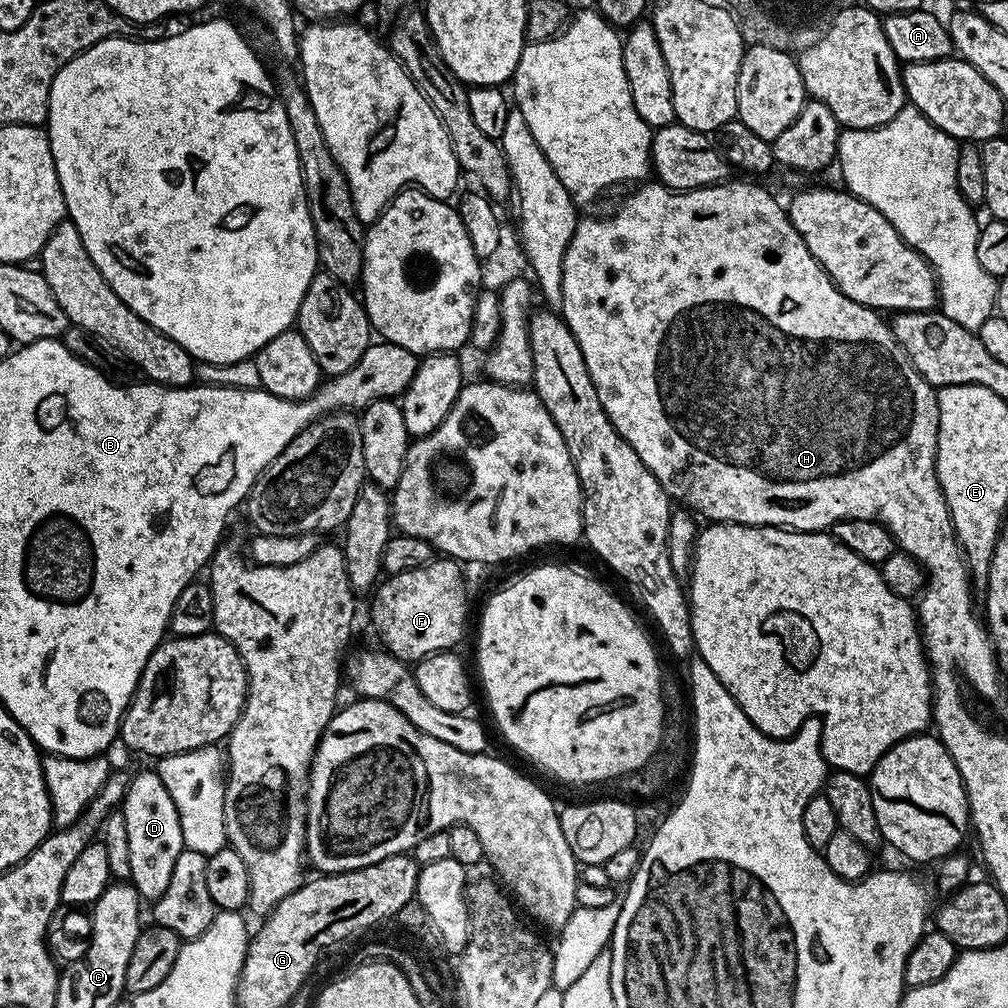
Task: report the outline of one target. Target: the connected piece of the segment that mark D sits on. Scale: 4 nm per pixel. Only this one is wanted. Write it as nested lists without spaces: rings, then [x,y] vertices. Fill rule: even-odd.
[[[148,770],[129,779],[122,801],[122,811],[125,814],[129,843],[130,883],[136,889],[141,901],[155,902],[158,898],[162,898],[162,894],[166,894],[166,886],[170,886],[170,877],[174,871],[174,862],[178,862],[178,854],[182,854],[185,850],[182,822],[178,822],[178,810],[174,810],[174,798],[170,798],[170,790],[162,786],[159,774],[154,770]]]

